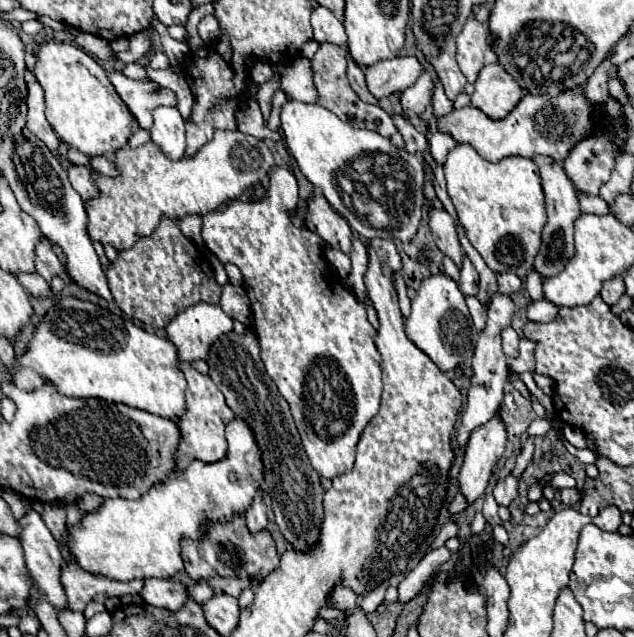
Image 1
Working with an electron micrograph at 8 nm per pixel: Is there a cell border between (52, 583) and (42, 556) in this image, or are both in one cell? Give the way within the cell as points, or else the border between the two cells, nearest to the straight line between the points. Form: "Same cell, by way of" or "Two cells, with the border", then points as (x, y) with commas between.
Same cell, by way of (49, 570)

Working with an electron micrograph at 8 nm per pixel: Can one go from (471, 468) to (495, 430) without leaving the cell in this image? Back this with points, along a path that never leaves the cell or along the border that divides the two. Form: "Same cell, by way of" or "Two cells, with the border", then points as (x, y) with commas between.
Same cell, by way of (487, 449)

